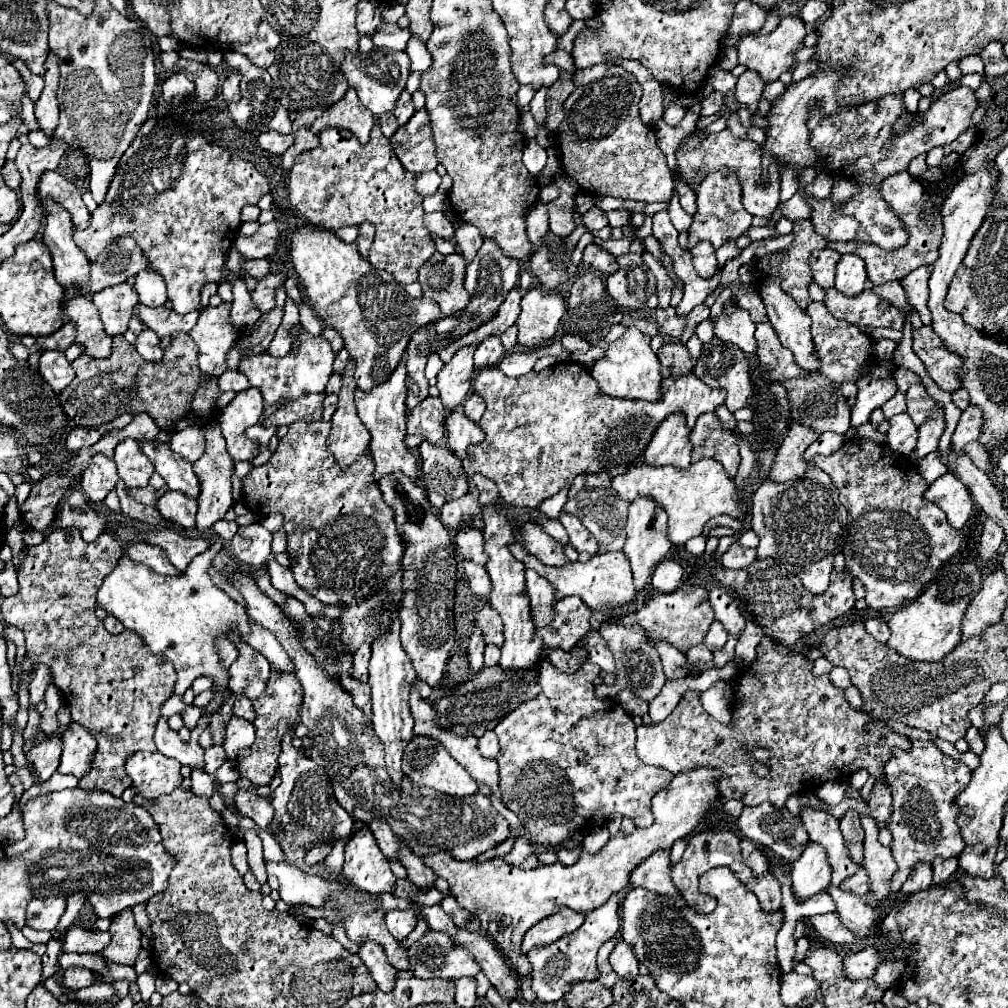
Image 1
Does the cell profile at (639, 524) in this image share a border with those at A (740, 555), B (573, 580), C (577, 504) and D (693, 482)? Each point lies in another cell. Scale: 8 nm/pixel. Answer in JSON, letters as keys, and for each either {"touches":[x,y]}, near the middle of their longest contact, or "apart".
{"A":"apart","B":{"touches":[630,571]},"C":{"touches":[624,525]},"D":{"touches":[665,513]}}

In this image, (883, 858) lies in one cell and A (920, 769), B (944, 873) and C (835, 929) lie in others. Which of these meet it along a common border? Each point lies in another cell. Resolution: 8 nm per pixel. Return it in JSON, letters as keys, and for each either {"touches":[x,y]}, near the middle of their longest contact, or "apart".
{"A":{"touches":[895,870]},"B":"apart","C":"apart"}

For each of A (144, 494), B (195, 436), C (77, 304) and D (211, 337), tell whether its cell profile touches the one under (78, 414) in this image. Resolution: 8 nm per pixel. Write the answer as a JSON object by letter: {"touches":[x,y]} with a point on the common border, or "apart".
{"A":"apart","B":{"touches":[189,426]},"C":{"touches":[100,358]},"D":{"touches":[197,357]}}

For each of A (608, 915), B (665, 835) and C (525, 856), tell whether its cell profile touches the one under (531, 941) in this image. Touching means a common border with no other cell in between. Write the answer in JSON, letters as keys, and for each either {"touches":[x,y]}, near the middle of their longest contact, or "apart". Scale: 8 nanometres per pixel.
{"A":{"touches":[559,938]},"B":{"touches":[546,917]},"C":"apart"}

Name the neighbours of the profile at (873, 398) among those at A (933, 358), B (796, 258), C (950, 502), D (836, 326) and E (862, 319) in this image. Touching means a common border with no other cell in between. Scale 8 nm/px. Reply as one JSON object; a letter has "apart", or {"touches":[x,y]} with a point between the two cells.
{"A":"apart","B":"apart","C":"apart","D":{"touches":[856,385]},"E":"apart"}

